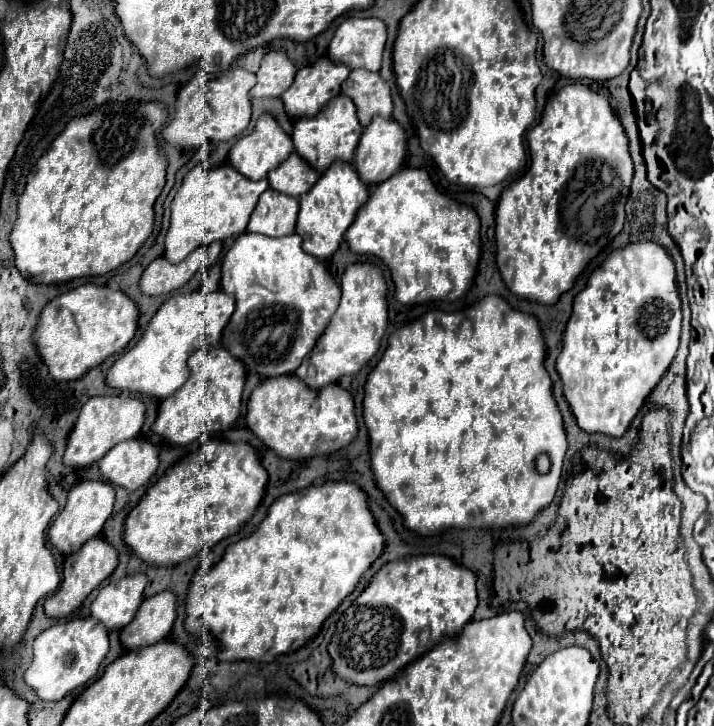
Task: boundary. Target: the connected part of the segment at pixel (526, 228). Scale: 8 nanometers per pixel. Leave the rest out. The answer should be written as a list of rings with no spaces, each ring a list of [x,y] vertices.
[[[569,84],[569,86],[561,88],[559,92],[555,92],[547,100],[547,104],[545,104],[541,122],[529,132],[527,142],[529,142],[529,152],[531,152],[531,166],[525,172],[525,176],[521,176],[519,180],[511,182],[503,190],[503,194],[499,198],[499,204],[497,204],[497,210],[495,210],[495,220],[497,220],[497,228],[495,228],[497,266],[501,270],[503,282],[507,284],[507,288],[515,296],[525,298],[525,300],[533,300],[533,302],[541,302],[541,304],[553,304],[553,302],[559,300],[561,294],[565,294],[573,286],[575,278],[585,270],[585,266],[623,230],[623,224],[625,224],[625,210],[623,210],[623,206],[627,202],[627,190],[629,190],[631,178],[633,178],[633,162],[631,162],[631,156],[629,156],[629,142],[627,142],[625,130],[623,130],[619,118],[615,116],[613,108],[609,106],[607,98],[597,94],[595,90],[591,90],[585,84]]]

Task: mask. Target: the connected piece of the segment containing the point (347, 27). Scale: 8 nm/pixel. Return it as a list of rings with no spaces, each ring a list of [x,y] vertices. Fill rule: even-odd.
[[[347,18],[339,24],[339,28],[327,48],[327,54],[329,54],[329,58],[333,58],[337,62],[345,62],[349,68],[365,68],[371,72],[379,72],[385,40],[387,40],[387,28],[385,28],[383,20],[379,20],[379,18]]]

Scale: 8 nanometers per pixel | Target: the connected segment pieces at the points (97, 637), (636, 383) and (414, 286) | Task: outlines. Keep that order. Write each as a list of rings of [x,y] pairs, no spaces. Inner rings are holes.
[[[91,616],[75,618],[63,624],[55,624],[35,638],[33,664],[25,672],[25,682],[39,694],[39,698],[61,700],[71,690],[83,686],[97,674],[99,664],[103,662],[107,652],[109,652],[107,630],[95,618]]]
[[[633,242],[613,250],[605,262],[591,272],[587,286],[573,300],[573,314],[563,336],[557,372],[565,398],[585,432],[623,436],[645,398],[659,384],[675,358],[681,336],[681,300],[675,280],[675,264],[657,242]]]
[[[401,168],[393,178],[371,190],[369,200],[361,206],[353,224],[345,232],[345,240],[355,254],[373,254],[389,266],[397,288],[395,298],[401,304],[421,304],[447,296],[459,298],[469,290],[481,254],[479,228],[477,212],[435,188],[425,168]]]

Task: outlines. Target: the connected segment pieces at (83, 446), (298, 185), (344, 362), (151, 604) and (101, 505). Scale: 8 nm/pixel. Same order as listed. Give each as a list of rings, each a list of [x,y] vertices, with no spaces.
[[[95,396],[95,398],[89,398],[85,402],[85,406],[81,408],[81,414],[75,422],[71,436],[69,436],[67,450],[63,454],[63,462],[67,466],[87,468],[93,462],[97,462],[99,458],[103,458],[103,454],[109,448],[113,448],[115,444],[135,438],[139,434],[143,422],[145,422],[145,404],[139,398],[131,398],[131,396]]]
[[[291,154],[281,166],[277,166],[277,170],[269,172],[269,184],[273,190],[299,198],[301,194],[305,194],[313,182],[317,182],[319,172],[313,170],[299,154]]]
[[[355,262],[347,266],[341,278],[341,302],[333,314],[325,334],[317,340],[309,358],[297,368],[297,376],[309,388],[321,388],[337,382],[341,376],[357,374],[379,350],[381,338],[387,328],[387,282],[383,270],[371,262]]]
[[[171,590],[159,592],[139,606],[133,622],[121,630],[121,642],[129,650],[165,640],[177,616],[177,596]]]
[[[83,480],[75,484],[67,494],[67,504],[51,524],[47,536],[49,542],[61,552],[61,554],[73,554],[77,548],[81,548],[89,538],[95,538],[101,534],[103,524],[113,512],[115,502],[115,488],[101,480]]]

